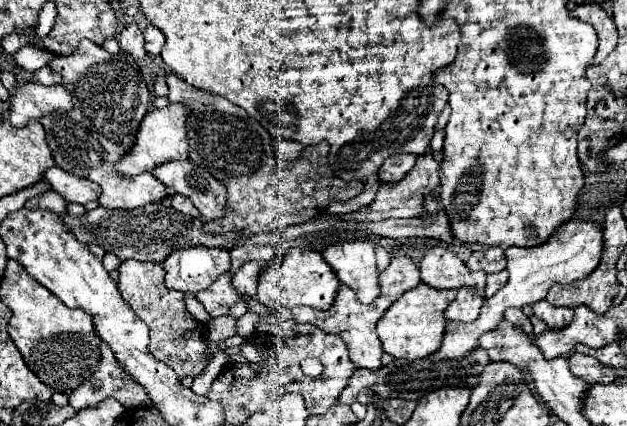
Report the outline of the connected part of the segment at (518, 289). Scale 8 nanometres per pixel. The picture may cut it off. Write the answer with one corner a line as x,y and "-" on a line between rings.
570,220
560,228
558,234
554,234
546,244
534,246
534,248
506,248
508,258
508,284
500,288
492,298
484,300
484,306
480,310
480,316
472,324
446,324
446,334
442,348
430,356
430,360
456,360
466,356
470,350
478,346
478,338
498,328
498,324
504,318
504,310
514,306
522,308
528,304
534,304
538,300
544,300
550,286
554,284
572,284
576,280
586,278
594,268
600,264
602,258
602,226
592,220

